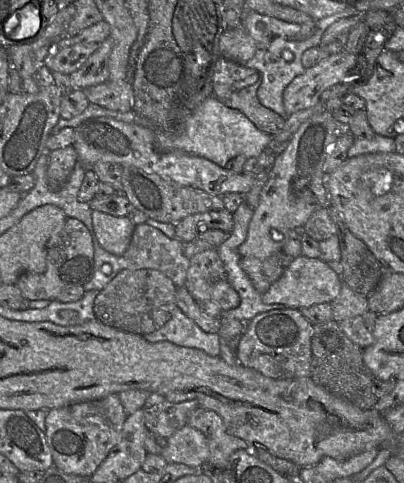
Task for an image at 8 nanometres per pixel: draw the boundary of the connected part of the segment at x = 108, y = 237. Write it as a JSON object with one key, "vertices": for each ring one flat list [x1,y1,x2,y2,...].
{"vertices":[[96,210,92,222,99,245,107,252,121,257,129,247,135,225,129,217,115,217]]}

